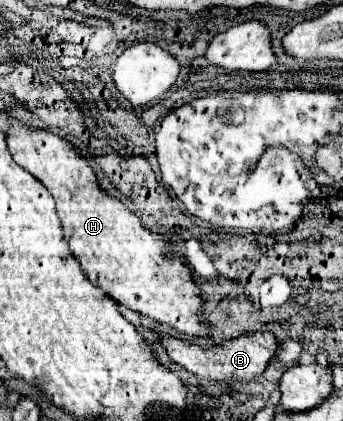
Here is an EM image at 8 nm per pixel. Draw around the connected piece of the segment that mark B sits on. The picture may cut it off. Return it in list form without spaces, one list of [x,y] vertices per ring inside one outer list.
[[[271,332],[247,334],[247,336],[241,336],[237,340],[217,344],[215,348],[209,348],[209,350],[205,350],[201,346],[195,346],[195,344],[189,344],[189,342],[183,342],[183,340],[177,340],[177,338],[171,338],[171,336],[161,336],[161,342],[167,348],[169,358],[175,364],[187,368],[197,378],[211,380],[211,382],[225,382],[225,384],[251,382],[251,380],[261,378],[261,374],[267,370],[269,362],[273,360],[273,356],[279,348],[277,338]]]

